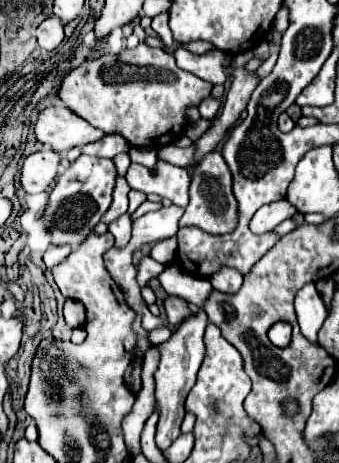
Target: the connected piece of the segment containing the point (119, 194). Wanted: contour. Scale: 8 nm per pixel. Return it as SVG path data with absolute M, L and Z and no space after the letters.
M118 176L116 178L116 188L114 188L114 200L112 200L112 206L108 208L108 212L104 214L104 222L110 224L112 220L116 220L120 214L124 214L128 210L128 192L130 192L130 186L126 182L124 176Z

